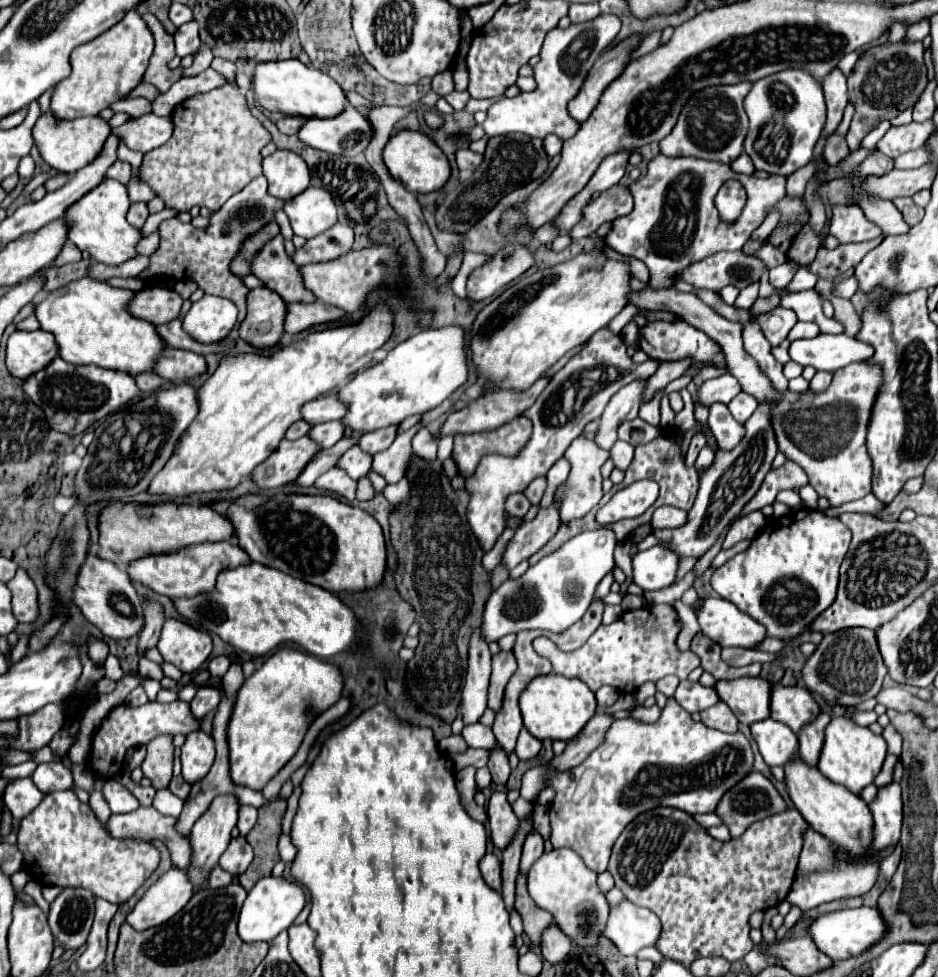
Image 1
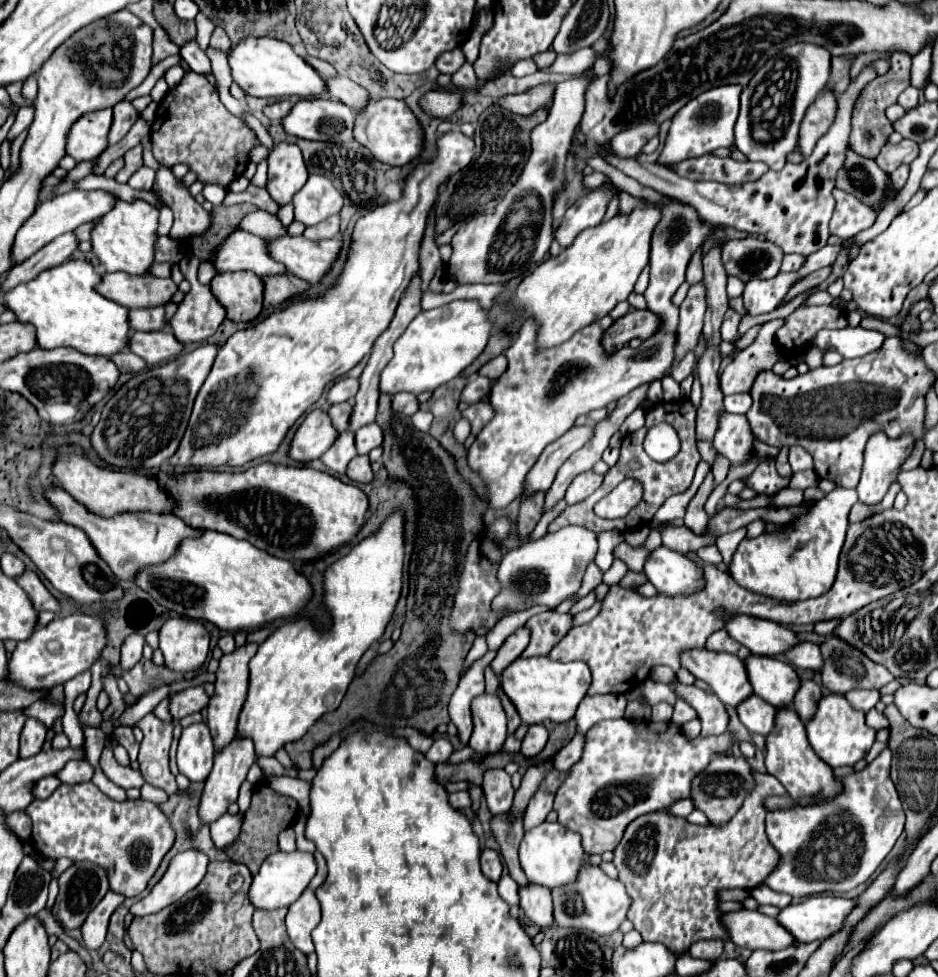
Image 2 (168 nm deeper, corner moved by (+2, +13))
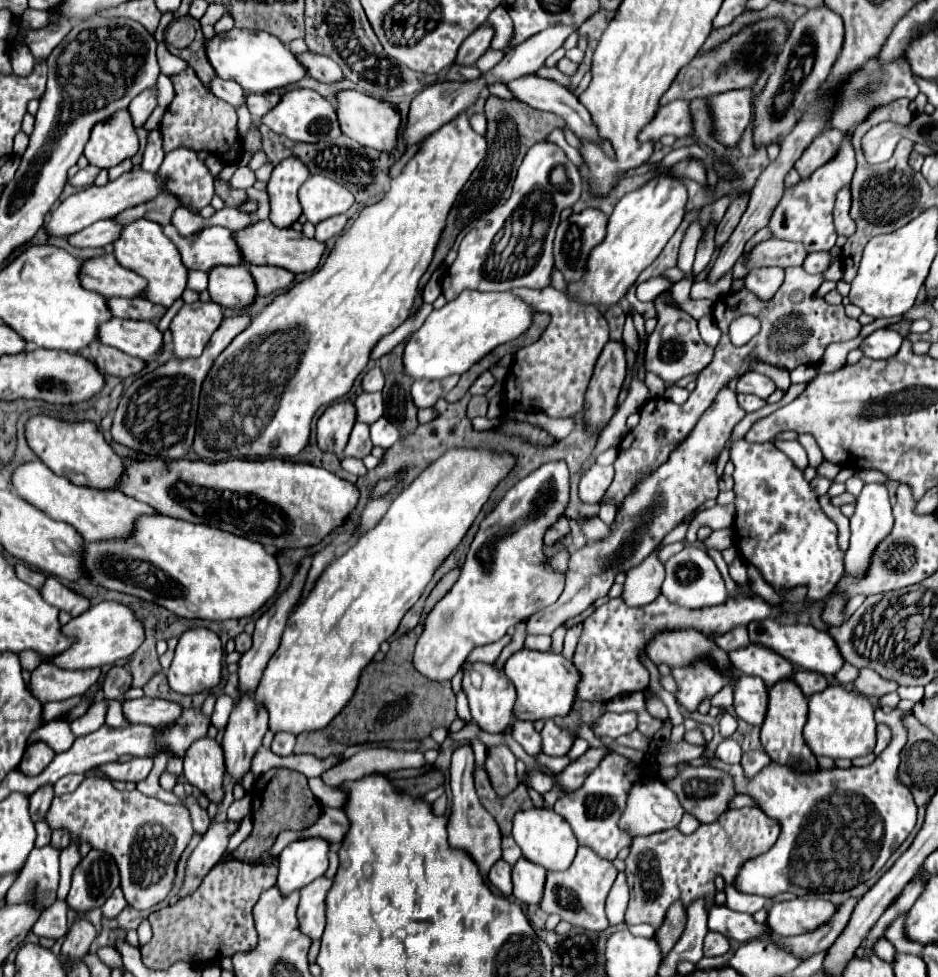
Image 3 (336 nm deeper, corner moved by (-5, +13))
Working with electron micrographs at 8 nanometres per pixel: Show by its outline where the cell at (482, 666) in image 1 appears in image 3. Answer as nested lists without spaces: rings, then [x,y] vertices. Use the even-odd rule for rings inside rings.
[[[463,745],[455,749],[451,757],[451,769],[449,769],[449,787],[453,795],[453,805],[449,815],[449,843],[457,849],[465,849],[475,859],[481,873],[485,875],[489,873],[491,865],[497,859],[501,859],[501,833],[499,833],[497,821],[479,803],[479,797],[475,793],[475,783],[473,783],[473,771],[475,771],[473,747]]]

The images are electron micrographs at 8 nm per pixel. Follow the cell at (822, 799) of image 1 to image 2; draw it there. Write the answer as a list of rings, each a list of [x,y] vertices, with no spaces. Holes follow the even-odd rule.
[[[792,707],[778,709],[776,725],[772,733],[766,737],[764,755],[766,755],[766,771],[774,775],[786,787],[788,795],[800,805],[808,805],[810,801],[816,801],[816,799],[824,801],[834,793],[840,793],[840,785],[836,785],[832,769],[824,761],[820,761],[820,757],[816,757],[814,749],[806,739],[806,727]]]

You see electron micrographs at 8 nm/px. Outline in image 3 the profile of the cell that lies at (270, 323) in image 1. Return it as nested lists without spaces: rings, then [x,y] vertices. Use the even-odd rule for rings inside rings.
[[[219,265],[211,269],[207,289],[211,293],[211,301],[233,311],[241,311],[253,305],[257,297],[257,287],[247,267]]]

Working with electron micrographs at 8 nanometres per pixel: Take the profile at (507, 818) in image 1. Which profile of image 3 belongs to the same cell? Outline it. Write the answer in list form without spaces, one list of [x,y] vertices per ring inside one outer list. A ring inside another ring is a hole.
[[[497,745],[487,749],[487,761],[485,761],[485,771],[489,775],[491,787],[499,797],[505,797],[515,791],[519,785],[517,775],[515,775],[515,755],[511,753],[509,747]]]

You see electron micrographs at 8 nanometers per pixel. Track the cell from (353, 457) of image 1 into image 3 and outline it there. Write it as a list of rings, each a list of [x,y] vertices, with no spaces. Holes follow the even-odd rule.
[[[385,417],[377,419],[371,425],[371,441],[373,441],[373,445],[383,447],[383,449],[389,449],[397,439],[399,439],[399,431]]]

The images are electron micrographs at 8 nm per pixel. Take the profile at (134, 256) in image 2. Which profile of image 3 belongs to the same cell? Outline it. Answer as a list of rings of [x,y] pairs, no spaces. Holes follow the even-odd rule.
[[[137,219],[131,225],[123,227],[119,239],[113,241],[113,255],[119,261],[119,265],[123,265],[147,279],[147,297],[145,299],[169,307],[177,297],[181,297],[181,293],[187,285],[187,269],[181,263],[177,247],[163,235],[163,227],[157,225],[155,221]]]

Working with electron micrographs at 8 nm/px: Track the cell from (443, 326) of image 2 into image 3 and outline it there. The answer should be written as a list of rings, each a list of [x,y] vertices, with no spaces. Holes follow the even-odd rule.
[[[467,291],[445,307],[435,309],[419,331],[415,331],[405,343],[403,373],[411,379],[441,381],[451,375],[463,375],[481,357],[491,353],[497,345],[513,341],[531,323],[533,309],[521,303],[515,295],[507,293],[481,293]]]

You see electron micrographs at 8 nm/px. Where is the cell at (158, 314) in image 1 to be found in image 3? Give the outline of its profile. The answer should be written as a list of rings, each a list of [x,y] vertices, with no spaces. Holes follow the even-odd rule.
[[[101,255],[83,263],[81,285],[89,291],[101,293],[107,299],[137,299],[143,295],[147,281],[135,271],[121,267],[113,255]]]

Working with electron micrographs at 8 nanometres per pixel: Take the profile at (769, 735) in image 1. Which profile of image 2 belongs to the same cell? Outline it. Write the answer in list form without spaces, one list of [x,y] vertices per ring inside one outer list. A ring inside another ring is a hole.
[[[748,697],[736,707],[736,711],[750,733],[762,733],[766,737],[774,729],[776,709],[772,709],[772,705],[768,705],[762,697]]]

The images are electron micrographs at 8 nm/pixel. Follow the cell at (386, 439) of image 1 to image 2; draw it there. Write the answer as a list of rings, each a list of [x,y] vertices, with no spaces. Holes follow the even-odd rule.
[[[406,391],[398,393],[398,395],[394,397],[392,405],[394,405],[394,411],[404,413],[404,415],[414,415],[414,413],[420,409],[418,397],[416,397],[414,393],[406,393]]]

